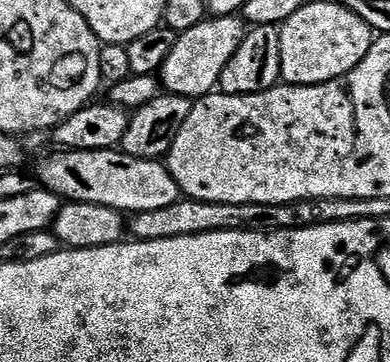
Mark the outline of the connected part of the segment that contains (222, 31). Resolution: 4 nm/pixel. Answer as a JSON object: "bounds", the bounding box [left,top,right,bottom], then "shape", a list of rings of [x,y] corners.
{"bounds":[160,16,248,99],"shape":[[[241,16],[216,17],[202,21],[192,31],[178,34],[176,47],[168,59],[164,59],[160,70],[160,85],[167,93],[175,93],[181,97],[197,99],[206,97],[218,89],[218,80],[228,67],[228,59],[236,55],[236,47],[246,37],[248,26]]]}

